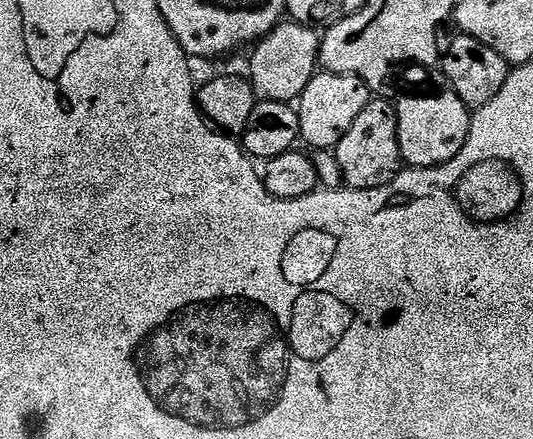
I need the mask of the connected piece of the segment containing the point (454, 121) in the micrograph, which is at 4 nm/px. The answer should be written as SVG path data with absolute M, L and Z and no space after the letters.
M446 80L431 81L428 85L419 85L415 93L403 93L399 101L394 102L397 111L397 135L401 143L401 155L408 166L417 169L428 169L449 163L465 147L465 139L469 135L471 126L472 110L460 99L457 91L453 91Z

